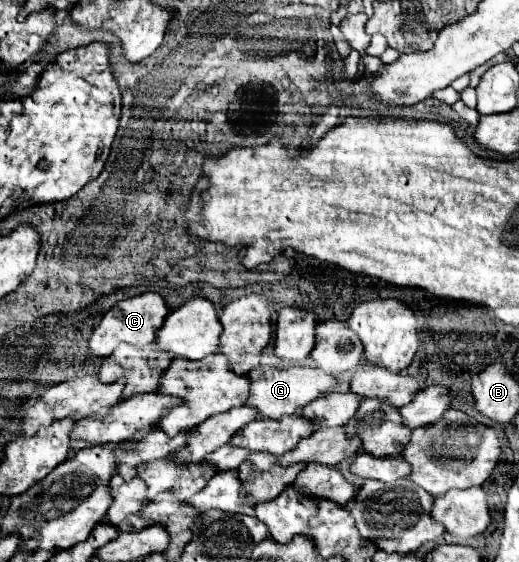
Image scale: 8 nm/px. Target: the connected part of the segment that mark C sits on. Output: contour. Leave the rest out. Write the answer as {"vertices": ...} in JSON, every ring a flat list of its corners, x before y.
{"vertices":[[144,292,144,294,138,294,138,296,132,296,132,298,126,298,122,302,118,302,114,308,110,308,102,322,98,324,98,328,94,330,92,338,88,340,88,356,90,358,106,358,114,352,114,348,122,342,126,344,132,344,132,346,138,346,138,348,144,348,148,344,154,342,154,336,158,332,158,328,162,328,162,320,166,318,166,314,170,312,166,300,156,294,156,292]]}

